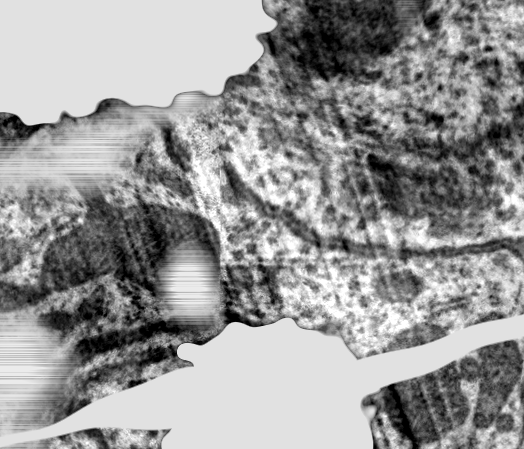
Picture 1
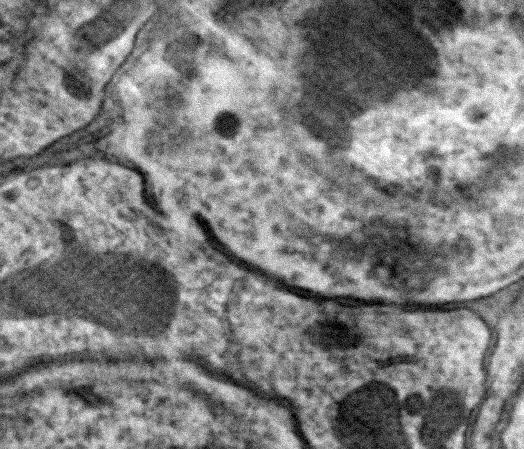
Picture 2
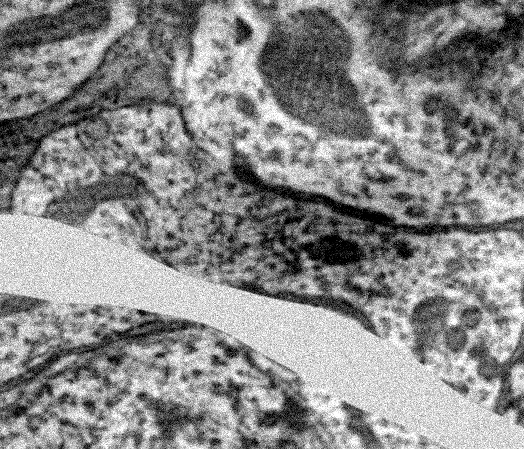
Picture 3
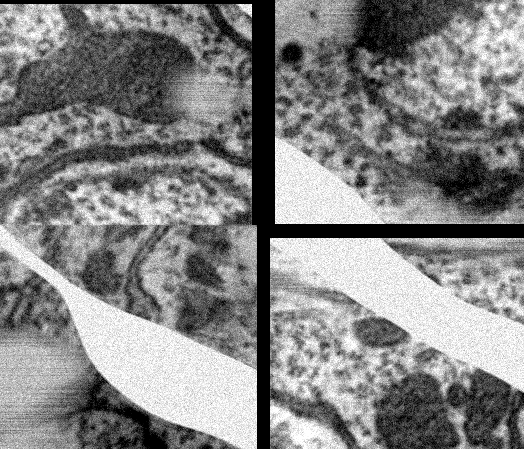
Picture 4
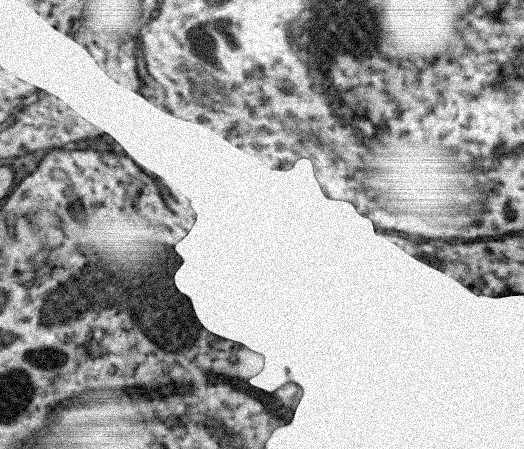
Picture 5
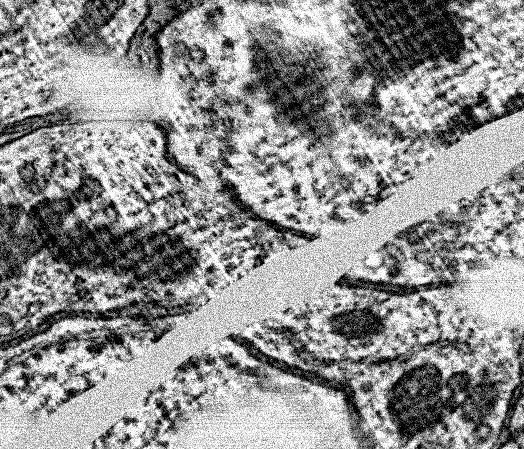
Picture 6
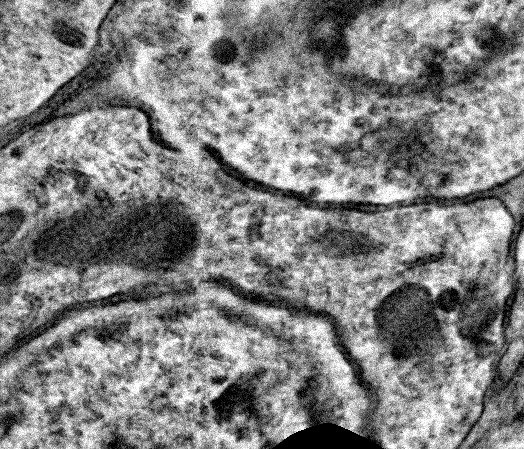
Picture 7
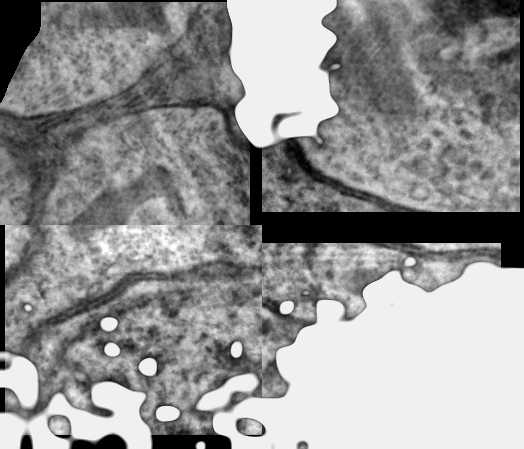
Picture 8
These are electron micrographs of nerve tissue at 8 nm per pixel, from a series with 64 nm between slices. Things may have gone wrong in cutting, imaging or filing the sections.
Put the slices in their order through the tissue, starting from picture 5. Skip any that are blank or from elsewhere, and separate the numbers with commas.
5, 1, 4, 2, 7, 6, 8, 3

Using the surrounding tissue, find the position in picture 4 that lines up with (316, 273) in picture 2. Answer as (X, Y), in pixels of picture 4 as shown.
(387, 205)

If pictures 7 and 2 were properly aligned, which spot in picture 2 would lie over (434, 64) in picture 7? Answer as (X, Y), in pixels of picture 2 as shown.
(433, 168)

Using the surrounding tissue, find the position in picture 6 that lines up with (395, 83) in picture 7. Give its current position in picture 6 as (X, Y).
(418, 138)

